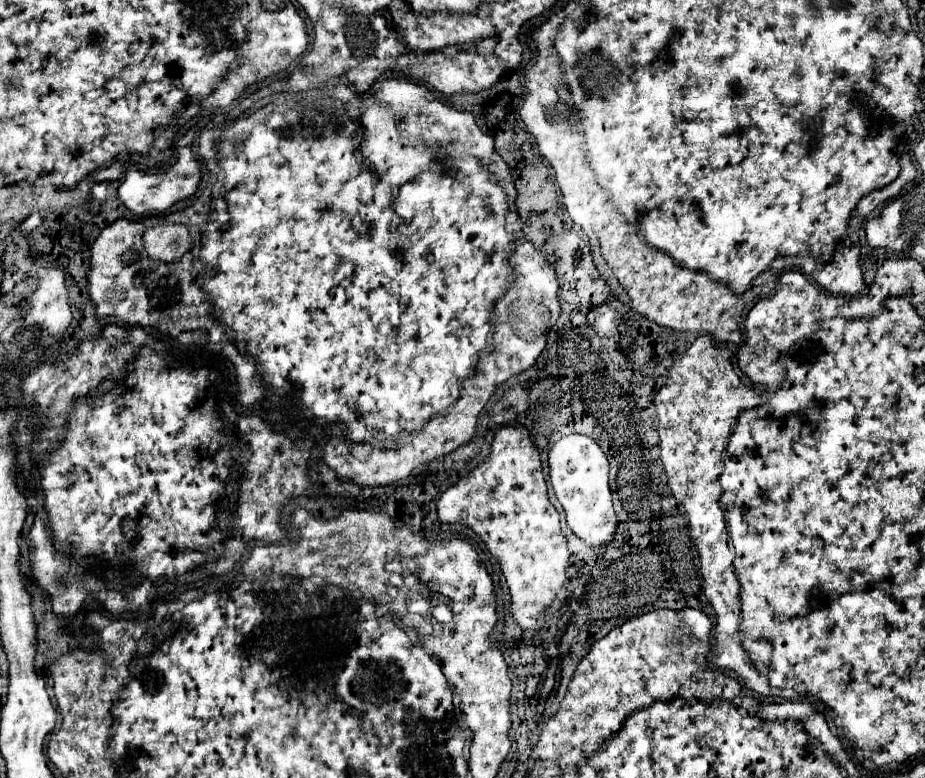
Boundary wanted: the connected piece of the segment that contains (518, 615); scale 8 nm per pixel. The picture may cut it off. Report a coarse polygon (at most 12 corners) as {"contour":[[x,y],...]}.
{"contour":[[519,427],[437,501],[499,561],[529,631],[569,553]]}

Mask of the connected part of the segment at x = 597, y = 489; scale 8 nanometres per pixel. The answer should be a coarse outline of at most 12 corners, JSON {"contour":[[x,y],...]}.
{"contour":[[585,435],[549,453],[555,497],[587,545],[617,525],[609,463]]}

